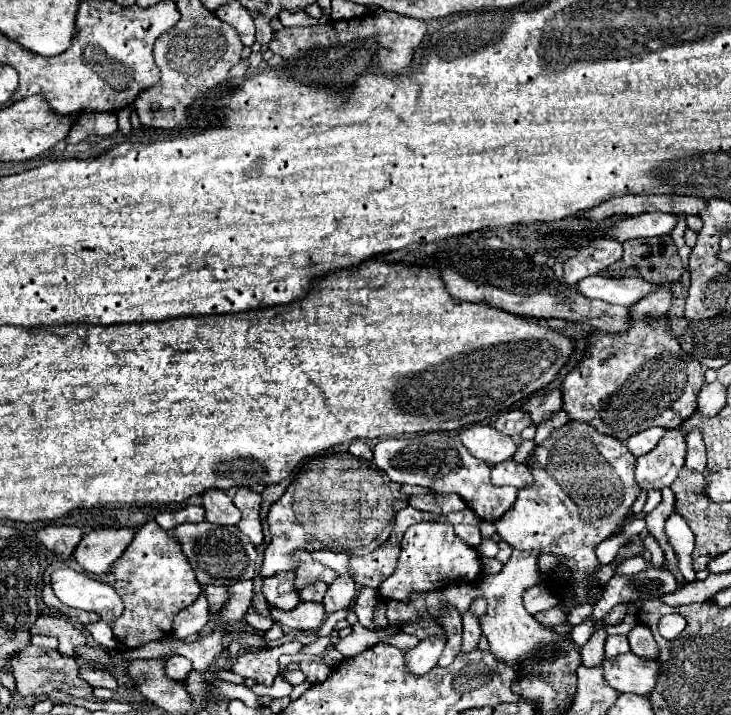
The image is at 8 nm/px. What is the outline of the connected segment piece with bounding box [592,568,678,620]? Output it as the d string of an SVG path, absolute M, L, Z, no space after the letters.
M648 568L634 576L612 576L604 586L602 598L596 602L592 618L602 620L606 612L618 602L638 602L648 598L660 598L662 594L674 592L678 588L676 578L668 570Z

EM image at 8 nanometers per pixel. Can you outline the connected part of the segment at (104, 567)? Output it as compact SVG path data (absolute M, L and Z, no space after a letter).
M104 528L86 534L74 550L74 560L86 572L108 574L112 564L122 556L128 542L132 542L134 530L128 528Z

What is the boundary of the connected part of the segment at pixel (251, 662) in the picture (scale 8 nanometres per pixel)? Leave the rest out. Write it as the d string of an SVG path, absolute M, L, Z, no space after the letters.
M292 641L264 652L246 652L236 660L232 672L242 678L252 678L260 686L272 686L278 676L278 656L286 652L298 653L301 649L300 642Z

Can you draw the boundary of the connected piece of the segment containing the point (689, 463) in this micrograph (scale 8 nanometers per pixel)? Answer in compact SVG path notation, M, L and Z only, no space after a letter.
M692 430L686 436L686 444L688 444L688 456L686 456L684 466L704 472L704 468L706 468L706 444L702 440L700 430Z

